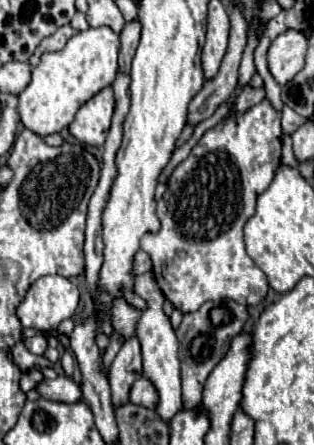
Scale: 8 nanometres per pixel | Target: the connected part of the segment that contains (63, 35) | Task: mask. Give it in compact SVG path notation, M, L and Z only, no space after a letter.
M63 25L63 27L59 27L51 37L45 37L45 39L41 41L41 45L35 49L35 53L29 57L29 65L35 67L45 51L61 51L61 49L65 47L67 39L69 39L73 33L75 33L75 31L71 29L71 25Z

